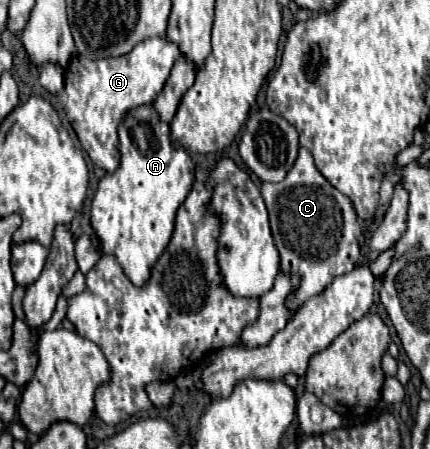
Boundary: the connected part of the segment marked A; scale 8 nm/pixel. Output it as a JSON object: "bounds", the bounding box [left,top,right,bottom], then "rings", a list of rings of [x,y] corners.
{"bounds":[90,106,194,286],"rings":[[[140,106],[132,110],[120,124],[118,138],[120,138],[120,166],[112,176],[108,174],[100,180],[92,200],[90,224],[100,240],[102,254],[116,256],[128,280],[136,286],[144,286],[148,282],[152,266],[156,264],[156,260],[170,242],[176,210],[186,200],[194,182],[194,164],[186,150],[172,146],[170,128],[166,122],[158,120],[158,114],[152,106]]]}

